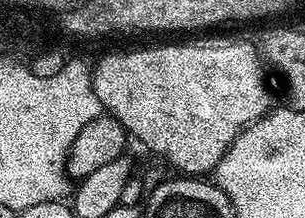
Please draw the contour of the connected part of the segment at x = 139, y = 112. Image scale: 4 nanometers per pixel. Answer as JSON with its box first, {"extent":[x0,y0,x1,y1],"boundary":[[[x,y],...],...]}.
{"extent":[93,38,272,176],"boundary":[[[210,38],[207,42],[178,42],[175,46],[118,50],[93,63],[94,91],[103,111],[114,115],[133,141],[135,138],[143,142],[152,153],[171,162],[178,169],[175,171],[183,175],[206,176],[220,164],[224,152],[228,152],[240,131],[272,109],[266,74],[262,71],[264,62],[259,47],[251,42],[241,42],[238,38]]]}

